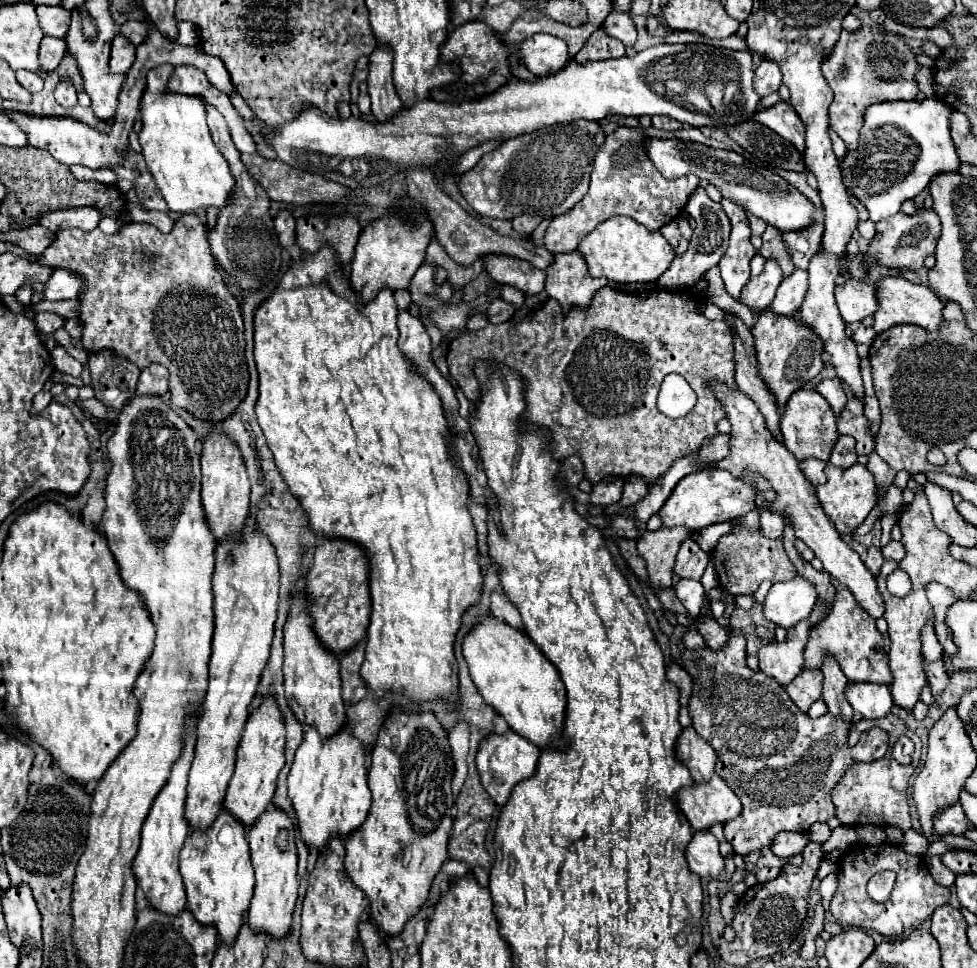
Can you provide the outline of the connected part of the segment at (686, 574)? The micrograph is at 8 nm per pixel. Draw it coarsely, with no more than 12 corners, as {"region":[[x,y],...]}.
{"region":[[686,538],[676,554],[674,572],[700,580],[708,554]]}

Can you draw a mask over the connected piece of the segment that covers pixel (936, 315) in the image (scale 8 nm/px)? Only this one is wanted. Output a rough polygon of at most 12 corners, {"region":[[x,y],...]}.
{"region":[[876,284],[874,330],[942,322],[942,300],[924,284]]}

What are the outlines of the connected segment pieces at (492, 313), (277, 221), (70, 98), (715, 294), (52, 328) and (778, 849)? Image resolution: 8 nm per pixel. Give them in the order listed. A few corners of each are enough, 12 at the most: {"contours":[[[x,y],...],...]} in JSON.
{"contours":[[[492,300],[486,310],[490,324],[502,324],[514,316],[514,306]],[[288,210],[274,218],[284,248],[294,244],[294,218]],[[60,80],[54,94],[60,106],[76,106],[76,90]],[[718,265],[707,270],[706,297],[723,311],[734,312],[746,326],[754,316],[746,306],[728,294]],[[50,312],[36,314],[36,326],[52,334],[64,326],[64,318]],[[780,832],[770,850],[790,858],[804,850],[808,834]]]}

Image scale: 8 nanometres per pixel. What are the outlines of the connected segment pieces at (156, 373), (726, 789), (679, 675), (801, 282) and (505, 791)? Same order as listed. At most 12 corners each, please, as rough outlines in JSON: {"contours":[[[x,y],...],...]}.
{"contours":[[[160,364],[140,372],[136,396],[164,396],[168,372]],[[712,774],[678,790],[692,830],[740,814],[740,800]],[[678,664],[666,668],[666,676],[680,690],[680,706],[688,704],[692,680]],[[806,270],[778,286],[770,310],[794,316],[806,294]],[[512,730],[476,756],[490,798],[504,806],[536,774],[540,748]]]}

